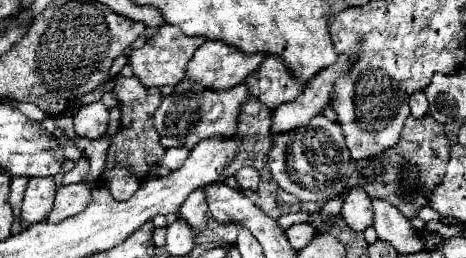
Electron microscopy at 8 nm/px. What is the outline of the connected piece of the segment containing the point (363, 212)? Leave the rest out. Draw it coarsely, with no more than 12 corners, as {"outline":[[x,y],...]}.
{"outline":[[350,188],[340,216],[352,230],[372,224],[370,196]]}

